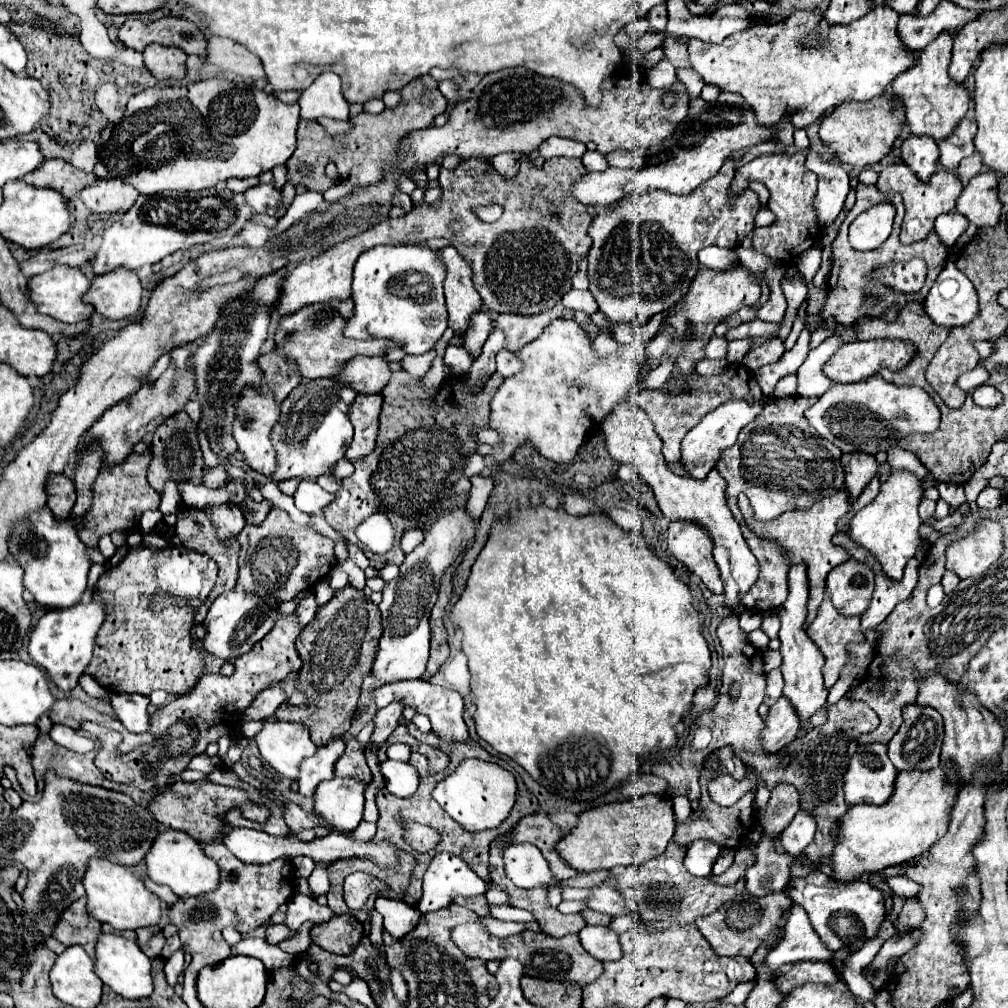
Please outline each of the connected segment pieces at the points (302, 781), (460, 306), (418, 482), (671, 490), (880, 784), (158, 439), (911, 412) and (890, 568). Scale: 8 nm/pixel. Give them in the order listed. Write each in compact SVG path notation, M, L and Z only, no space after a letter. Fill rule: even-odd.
M334 738L328 744L320 746L312 758L304 758L300 762L300 774L298 774L298 784L300 784L300 794L312 798L316 786L322 780L330 780L334 776L334 764L336 760L344 754L346 742L344 738Z
M448 246L442 250L442 260L446 264L446 280L444 280L444 294L446 294L446 306L448 306L448 326L454 330L454 334L464 334L468 328L470 316L476 312L482 312L482 298L476 292L472 284L472 270L464 260L460 260L460 254L456 248Z
M400 364L390 366L392 378L384 388L384 404L380 412L380 432L376 438L376 448L372 454L368 454L364 460L354 460L356 472L350 478L342 480L342 488L336 492L336 500L324 508L324 516L328 524L340 532L348 542L362 548L360 540L354 536L356 526L368 518L368 514L376 510L386 510L394 532L396 542L408 528L428 528L432 524L432 518L436 518L442 510L450 508L454 504L452 498L452 486L462 476L462 468L466 464L466 458L472 456L478 448L470 434L470 426L484 426L488 428L488 416L490 416L490 400L498 386L504 382L502 374L492 374L486 386L476 394L464 394L462 392L462 378L450 378L444 382L440 392L436 396L430 396L426 400L416 400L408 388L410 382L418 382L418 378L410 378Z
M620 402L612 408L612 412L600 422L602 434L606 438L606 446L612 458L620 460L620 462L628 462L634 466L634 470L652 486L654 496L658 500L658 506L662 510L662 514L668 520L688 520L694 522L698 526L702 526L712 542L712 554L714 560L722 572L722 580L724 580L724 596L726 596L726 604L728 608L734 610L734 614L740 614L740 598L744 596L744 592L748 592L748 588L756 582L756 558L752 556L740 524L734 520L728 504L726 504L726 484L722 480L718 470L712 470L708 474L708 480L688 480L688 476L676 476L674 472L670 472L660 448L662 442L654 430L654 424L650 422L650 418L636 406L636 402Z
M860 744L856 754L852 756L848 764L848 772L844 774L844 796L846 802L852 804L884 804L888 796L894 792L894 778L896 768L892 768L892 762L888 760L888 746L886 744Z
M176 412L170 416L160 428L154 432L154 458L148 466L148 484L162 492L166 480L174 482L192 482L200 484L200 478L206 472L206 466L200 468L200 450L198 450L198 440L196 440L196 424L186 416L186 412Z
M880 376L864 380L862 384L834 384L808 412L808 422L838 446L842 452L866 452L876 454L880 450L890 450L898 444L898 438L922 432L936 432L940 424L940 410L934 400L916 386L894 386Z
M892 470L890 478L882 484L880 494L876 500L868 506L864 506L850 522L846 534L850 540L854 540L858 546L866 548L868 554L880 564L882 572L898 582L902 580L902 572L906 562L918 552L923 541L918 536L918 528L922 524L918 516L918 504L922 498L922 488L918 482L918 476L908 470Z

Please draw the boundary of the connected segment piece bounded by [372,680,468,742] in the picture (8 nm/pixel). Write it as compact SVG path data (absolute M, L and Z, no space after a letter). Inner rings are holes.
M406 680L406 682L396 682L396 684L384 684L372 694L372 702L376 708L384 708L392 702L400 702L404 706L414 708L418 714L426 714L432 722L432 732L436 732L442 740L446 742L468 742L468 730L462 720L462 710L464 710L464 700L458 692L434 686L424 680Z

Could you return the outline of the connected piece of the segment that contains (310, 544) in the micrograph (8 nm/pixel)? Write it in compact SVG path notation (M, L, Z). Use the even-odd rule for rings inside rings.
M272 508L260 526L246 524L238 536L240 542L240 570L238 586L244 592L276 596L278 600L292 600L300 590L314 586L322 580L328 570L336 564L334 540L316 534L308 526L298 526L292 522L288 512ZM268 538L288 538L290 542L268 542Z

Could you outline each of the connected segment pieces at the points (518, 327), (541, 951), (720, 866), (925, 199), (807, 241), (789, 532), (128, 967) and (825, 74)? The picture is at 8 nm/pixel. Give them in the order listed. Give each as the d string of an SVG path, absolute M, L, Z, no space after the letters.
M556 304L556 308L536 314L536 316L516 316L516 314L498 314L494 320L494 328L502 328L506 336L504 348L510 352L520 350L524 344L532 342L540 332L552 322L554 318L560 318L564 312L562 304Z
M476 920L468 922L462 926L456 926L452 930L452 942L468 956L468 958L482 958L482 960L504 960L504 958L516 958L524 966L524 974L532 978L542 978L542 980L554 980L554 982L568 982L568 984L578 984L578 986L588 986L592 984L600 972L602 972L602 962L592 958L582 944L578 942L578 934L568 934L562 938L550 938L544 934L536 932L522 932L516 936L508 938L496 938L492 936L486 926Z
M722 848L718 860L716 860L714 868L712 868L712 874L722 874L722 872L726 872L726 870L732 866L732 862L734 862L734 850Z
M894 162L888 164L882 172L880 178L876 182L876 188L880 192L884 192L884 196L892 196L894 192L898 192L904 200L906 206L906 214L904 214L904 222L902 222L902 232L900 232L900 240L904 244L914 244L924 240L932 230L934 230L934 220L940 214L948 214L954 210L956 206L956 198L962 192L962 184L956 178L954 172L944 172L942 168L932 176L932 180L928 184L916 180L916 174L904 164L904 162Z
M796 152L796 154L766 154L754 158L750 164L744 164L740 172L734 176L730 184L730 196L740 196L750 182L758 180L762 182L768 192L768 208L776 214L776 222L770 228L756 228L752 234L752 248L760 254L766 254L768 258L780 262L780 264L792 264L804 250L814 248L820 238L822 238L822 226L816 220L816 210L814 210L814 196L816 196L816 174L808 172L804 168L806 154Z
M844 490L836 492L836 496L824 498L818 504L814 504L812 508L798 508L798 510L788 510L782 516L778 516L776 520L768 520L768 522L756 522L754 514L752 514L752 506L748 502L748 498L744 494L738 496L738 508L742 510L742 516L746 520L746 524L750 526L750 530L758 536L764 536L766 540L778 544L788 558L788 566L794 564L806 564L806 572L808 572L808 586L810 586L810 596L808 596L808 618L806 618L806 628L812 624L814 616L816 616L816 608L822 604L824 600L824 592L826 592L826 574L846 562L850 558L850 554L832 544L832 536L836 534L836 522L850 510L850 502L848 502L848 494Z
M100 934L96 940L96 960L94 960L94 972L98 978L110 986L116 994L136 1000L146 998L152 994L152 974L150 974L150 958L140 950L140 946L132 940L126 940L116 934Z
M872 6L870 12L848 26L844 24L828 24L824 16L816 14L816 34L822 36L822 42L814 46L802 46L802 42L784 42L776 44L774 38L756 34L754 30L742 30L732 36L728 36L722 44L706 44L700 40L690 40L688 54L692 68L704 78L706 84L714 84L724 92L738 92L742 94L752 110L756 112L756 118L760 124L776 124L780 122L780 116L788 112L788 108L802 108L800 112L794 112L792 124L794 128L808 128L812 122L816 122L828 108L836 108L846 100L870 100L874 96L880 96L890 82L912 68L916 64L916 52L908 50L900 36L898 36L898 12L890 6Z

